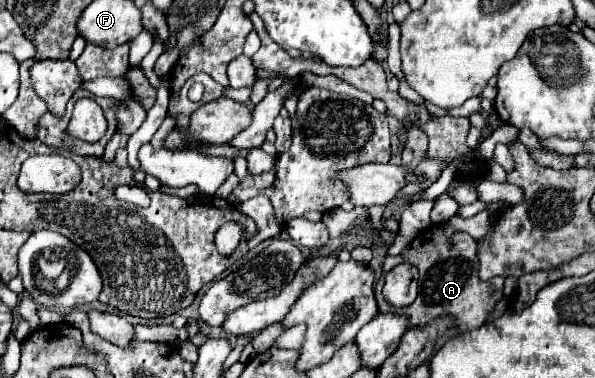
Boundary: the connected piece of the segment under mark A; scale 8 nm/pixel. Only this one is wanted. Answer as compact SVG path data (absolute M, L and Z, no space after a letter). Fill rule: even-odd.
M430 226L428 230L424 230L422 234L418 234L406 248L402 254L398 256L384 256L384 264L382 264L382 276L376 282L376 300L378 300L378 308L388 312L388 300L382 296L382 286L384 286L384 274L388 270L392 270L396 264L400 262L412 262L418 266L420 270L420 280L418 280L418 298L406 306L400 308L402 314L410 314L410 326L422 326L424 322L430 322L436 316L442 314L454 314L456 316L456 328L458 332L468 332L474 330L478 326L482 326L482 322L486 322L490 318L490 314L494 312L496 304L502 300L504 296L504 276L496 276L488 282L482 282L478 278L478 248L476 248L476 240L470 238L470 234L462 234L462 232L454 232L452 236L446 236L442 226Z

